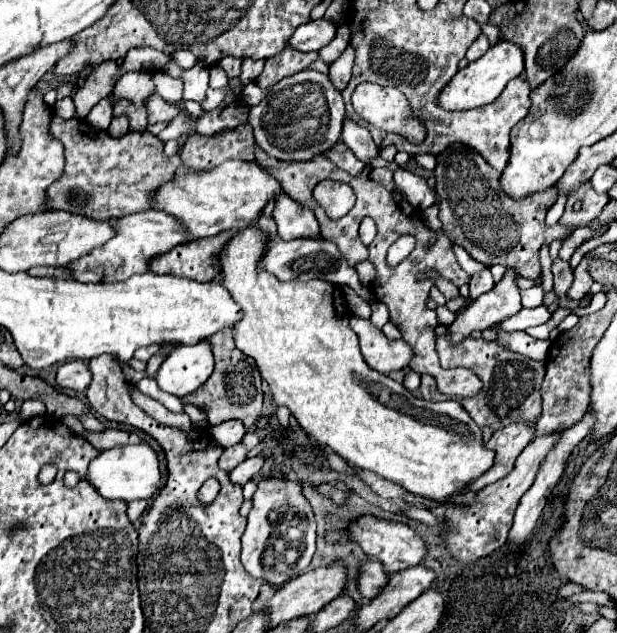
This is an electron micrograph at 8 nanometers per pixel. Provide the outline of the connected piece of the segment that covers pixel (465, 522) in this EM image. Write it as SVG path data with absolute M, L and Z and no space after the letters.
M555 431L555 435L543 435L543 437L535 437L517 457L515 469L499 479L493 485L487 485L485 489L481 489L477 495L473 495L469 501L459 503L459 505L451 505L445 511L445 517L449 517L453 521L451 531L445 537L445 543L451 551L451 555L461 561L461 563L471 563L477 561L481 557L491 555L495 549L503 547L503 543L507 541L507 531L513 523L513 515L515 509L519 505L519 499L527 493L527 489L533 485L535 475L543 463L543 459L547 457L547 451L551 451L551 447L555 447L555 439L559 439L561 431Z

